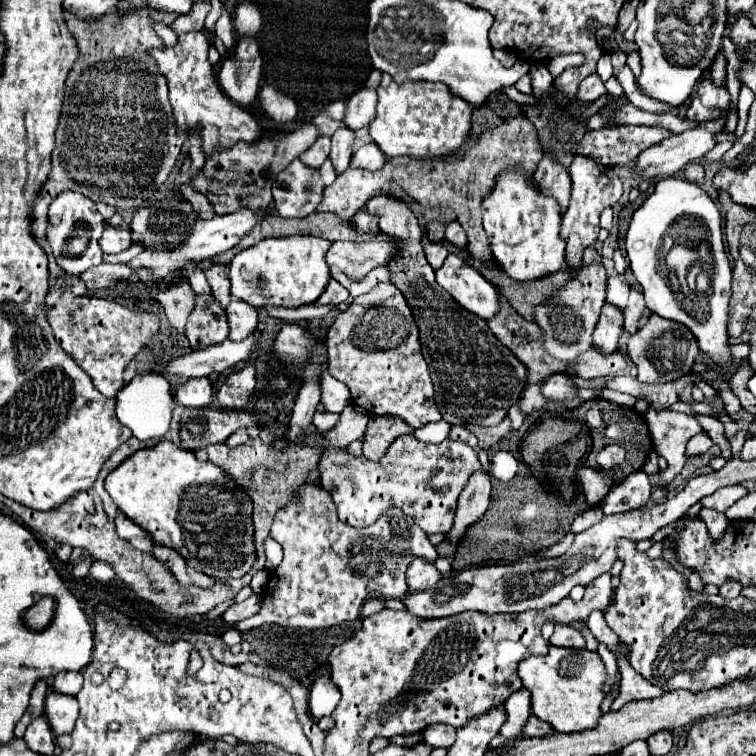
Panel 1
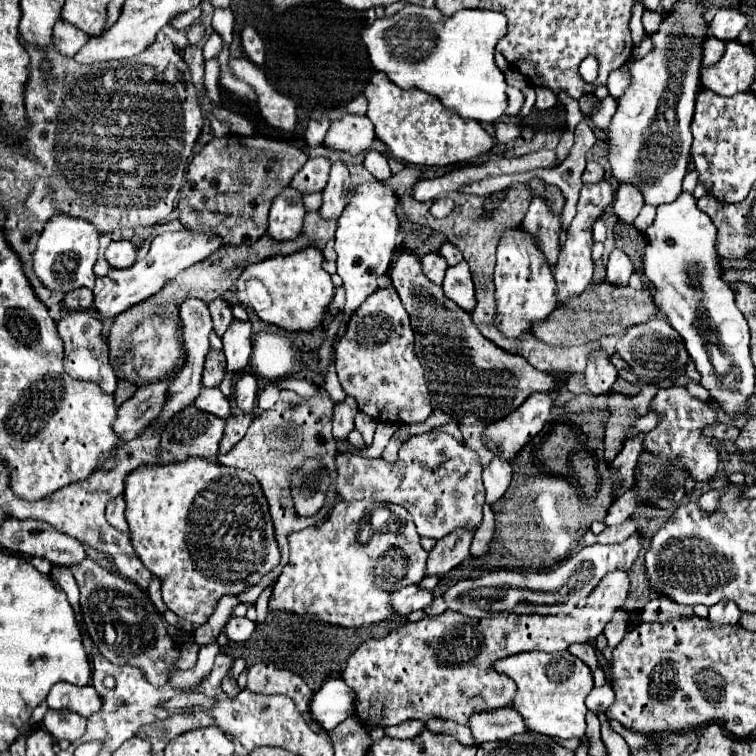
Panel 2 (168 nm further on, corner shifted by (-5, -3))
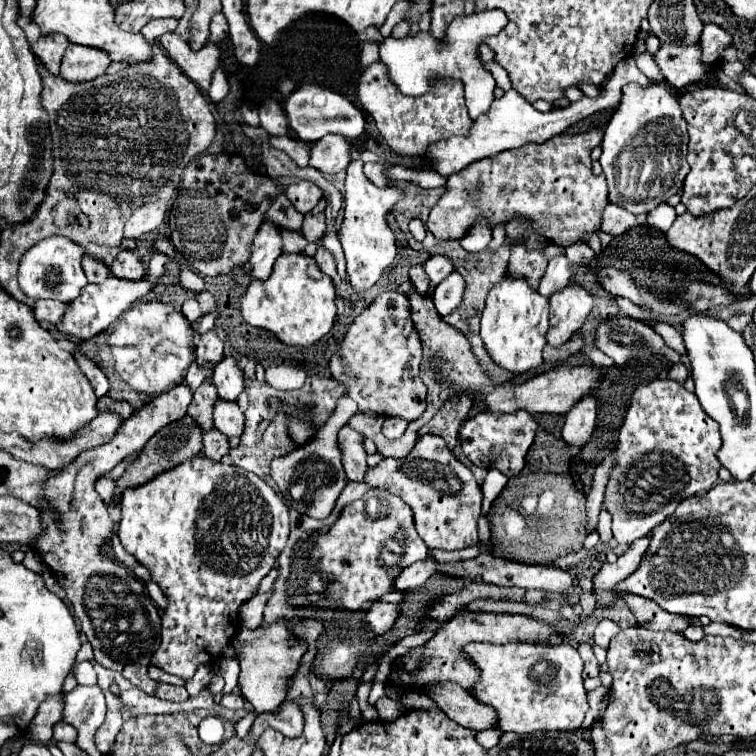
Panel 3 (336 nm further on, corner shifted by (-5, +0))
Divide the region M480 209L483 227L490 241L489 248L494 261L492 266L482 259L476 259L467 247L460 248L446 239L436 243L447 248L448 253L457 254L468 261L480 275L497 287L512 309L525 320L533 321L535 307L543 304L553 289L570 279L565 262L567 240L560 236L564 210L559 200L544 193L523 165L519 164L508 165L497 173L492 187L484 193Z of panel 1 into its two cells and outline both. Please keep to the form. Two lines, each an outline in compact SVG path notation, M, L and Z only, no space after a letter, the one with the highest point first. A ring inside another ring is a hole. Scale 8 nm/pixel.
M508 165L497 173L492 187L484 193L480 209L493 261L509 278L529 282L567 267L567 240L560 236L564 210L556 197L536 185L523 165Z
M446 239L436 243L447 248L448 253L457 254L463 260L468 261L468 264L480 272L480 275L485 276L493 286L497 287L499 293L502 293L508 300L511 308L528 321L534 320L535 307L543 304L553 289L570 279L569 272L565 268L529 282L519 282L509 278L498 263L494 262L492 266L489 266L484 260L476 259L467 247L460 248Z

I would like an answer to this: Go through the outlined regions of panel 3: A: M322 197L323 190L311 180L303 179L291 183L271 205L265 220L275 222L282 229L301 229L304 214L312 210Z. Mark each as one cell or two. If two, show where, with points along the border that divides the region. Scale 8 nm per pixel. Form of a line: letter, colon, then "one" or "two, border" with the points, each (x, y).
A: two, border (284, 193), (292, 205), (303, 214)

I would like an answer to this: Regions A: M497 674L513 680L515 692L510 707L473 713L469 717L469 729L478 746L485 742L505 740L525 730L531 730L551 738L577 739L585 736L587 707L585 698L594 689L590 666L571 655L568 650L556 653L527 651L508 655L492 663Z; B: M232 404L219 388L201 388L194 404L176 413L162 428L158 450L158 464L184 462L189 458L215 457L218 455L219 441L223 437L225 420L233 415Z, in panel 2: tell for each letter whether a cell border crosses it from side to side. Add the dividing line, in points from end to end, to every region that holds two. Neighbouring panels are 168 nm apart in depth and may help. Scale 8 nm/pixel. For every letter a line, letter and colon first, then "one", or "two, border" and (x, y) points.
A: two, border (510, 705), (521, 718), (526, 729)
B: two, border (193, 405), (209, 412), (224, 420)

